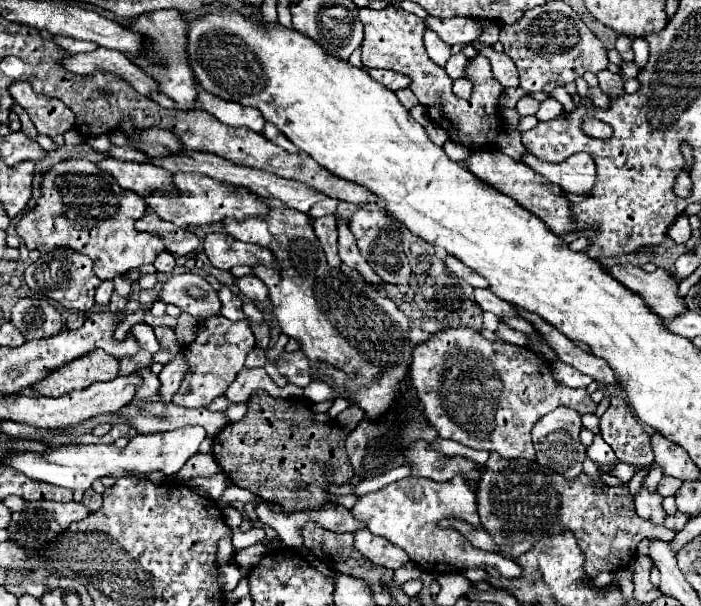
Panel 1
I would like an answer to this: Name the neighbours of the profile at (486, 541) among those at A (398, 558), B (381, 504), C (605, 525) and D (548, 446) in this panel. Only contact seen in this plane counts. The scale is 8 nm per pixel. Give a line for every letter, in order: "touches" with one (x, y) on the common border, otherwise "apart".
A: apart
B: touches (464, 535)
C: touches (491, 537)
D: apart

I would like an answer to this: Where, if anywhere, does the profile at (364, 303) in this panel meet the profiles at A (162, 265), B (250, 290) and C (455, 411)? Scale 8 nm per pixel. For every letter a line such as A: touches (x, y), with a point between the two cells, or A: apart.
A: apart
B: touches (265, 285)
C: touches (411, 360)

